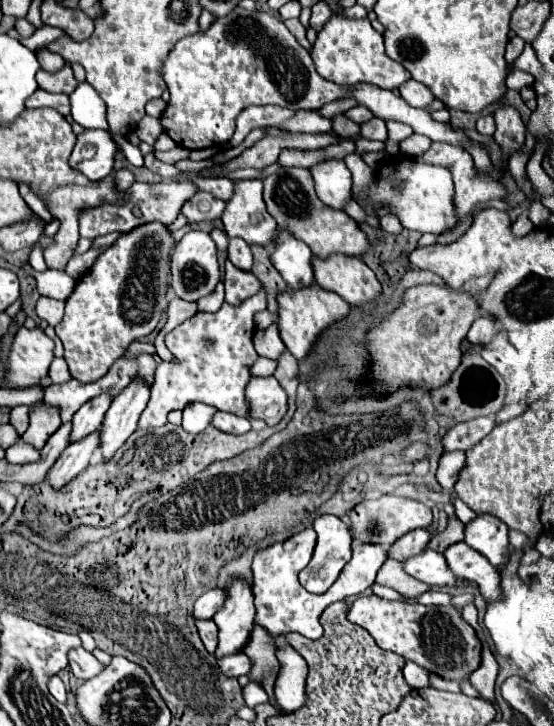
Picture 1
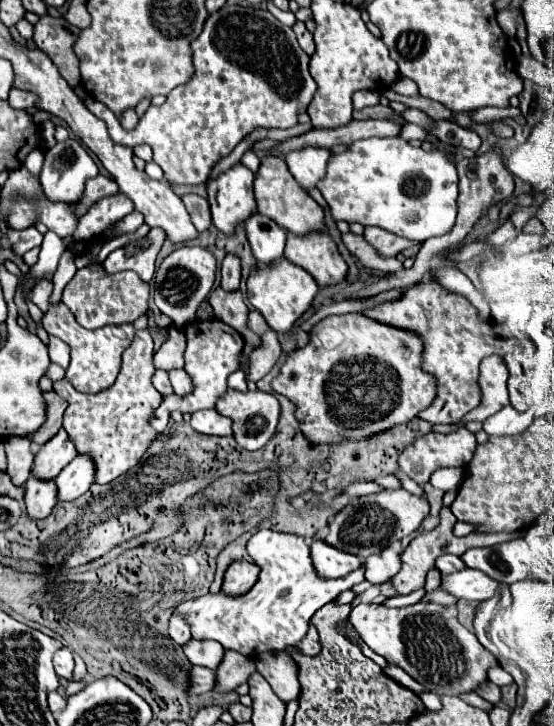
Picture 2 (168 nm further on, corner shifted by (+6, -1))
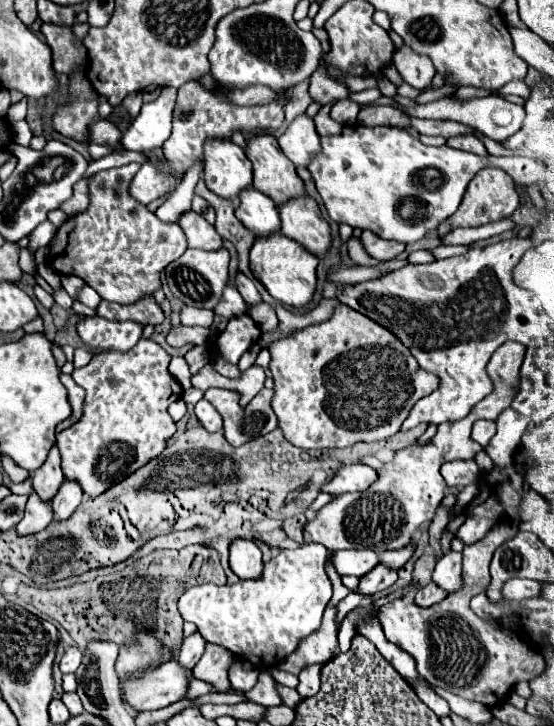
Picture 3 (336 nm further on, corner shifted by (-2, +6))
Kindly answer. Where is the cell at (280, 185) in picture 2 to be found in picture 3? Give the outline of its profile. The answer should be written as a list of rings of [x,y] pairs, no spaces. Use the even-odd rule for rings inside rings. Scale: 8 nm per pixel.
[[[274,136],[252,138],[246,146],[246,156],[250,156],[254,166],[254,188],[274,200],[276,206],[292,200],[304,198],[306,188],[302,178],[296,174],[294,164],[286,160],[284,152],[278,148]]]

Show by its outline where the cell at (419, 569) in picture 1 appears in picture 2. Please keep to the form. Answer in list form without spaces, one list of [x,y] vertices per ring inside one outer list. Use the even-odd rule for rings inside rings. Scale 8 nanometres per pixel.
[[[462,569],[452,575],[444,575],[442,587],[446,587],[446,591],[450,591],[456,599],[468,599],[468,601],[486,601],[496,597],[500,591],[498,581],[474,569]]]

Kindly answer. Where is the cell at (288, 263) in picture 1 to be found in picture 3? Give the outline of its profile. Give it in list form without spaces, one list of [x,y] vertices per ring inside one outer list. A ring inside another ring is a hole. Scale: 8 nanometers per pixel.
[[[248,188],[240,196],[240,206],[236,208],[236,218],[256,236],[266,238],[280,232],[280,212],[278,206],[262,192]]]

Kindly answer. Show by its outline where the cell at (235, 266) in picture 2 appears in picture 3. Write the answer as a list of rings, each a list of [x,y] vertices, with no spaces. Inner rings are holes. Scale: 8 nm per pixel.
[[[242,272],[236,274],[236,278],[234,278],[234,286],[238,286],[240,296],[242,296],[248,304],[258,304],[258,302],[260,302],[260,294],[258,294],[256,286],[254,286],[252,280],[246,278]]]

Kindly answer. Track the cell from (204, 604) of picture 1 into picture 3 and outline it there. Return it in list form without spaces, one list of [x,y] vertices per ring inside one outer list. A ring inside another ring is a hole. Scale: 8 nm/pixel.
[[[194,632],[194,634],[186,636],[184,642],[182,642],[182,650],[180,650],[178,662],[182,666],[186,666],[186,668],[194,668],[194,664],[200,660],[204,648],[206,648],[206,640],[202,638],[200,632]]]

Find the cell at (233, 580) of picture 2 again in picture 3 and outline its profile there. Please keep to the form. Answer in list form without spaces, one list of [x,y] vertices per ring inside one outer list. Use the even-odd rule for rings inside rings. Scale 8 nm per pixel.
[[[234,540],[230,544],[230,568],[240,580],[260,578],[264,570],[260,548],[250,540]]]

